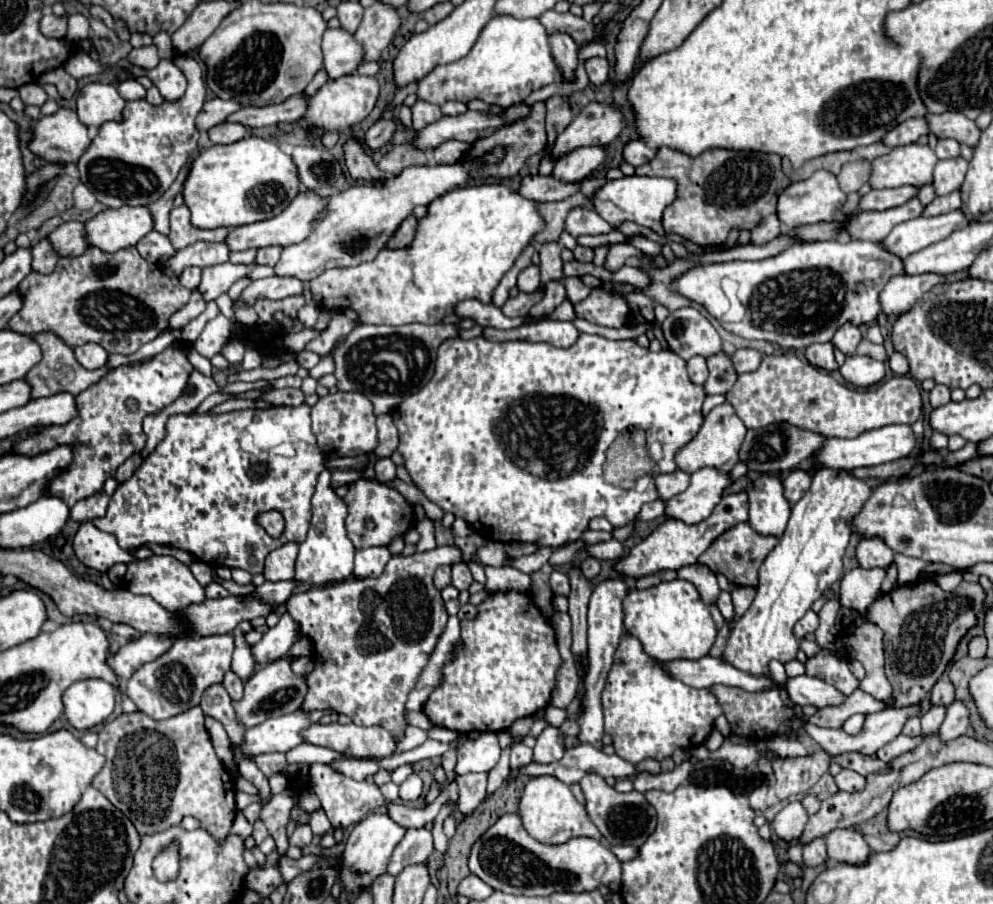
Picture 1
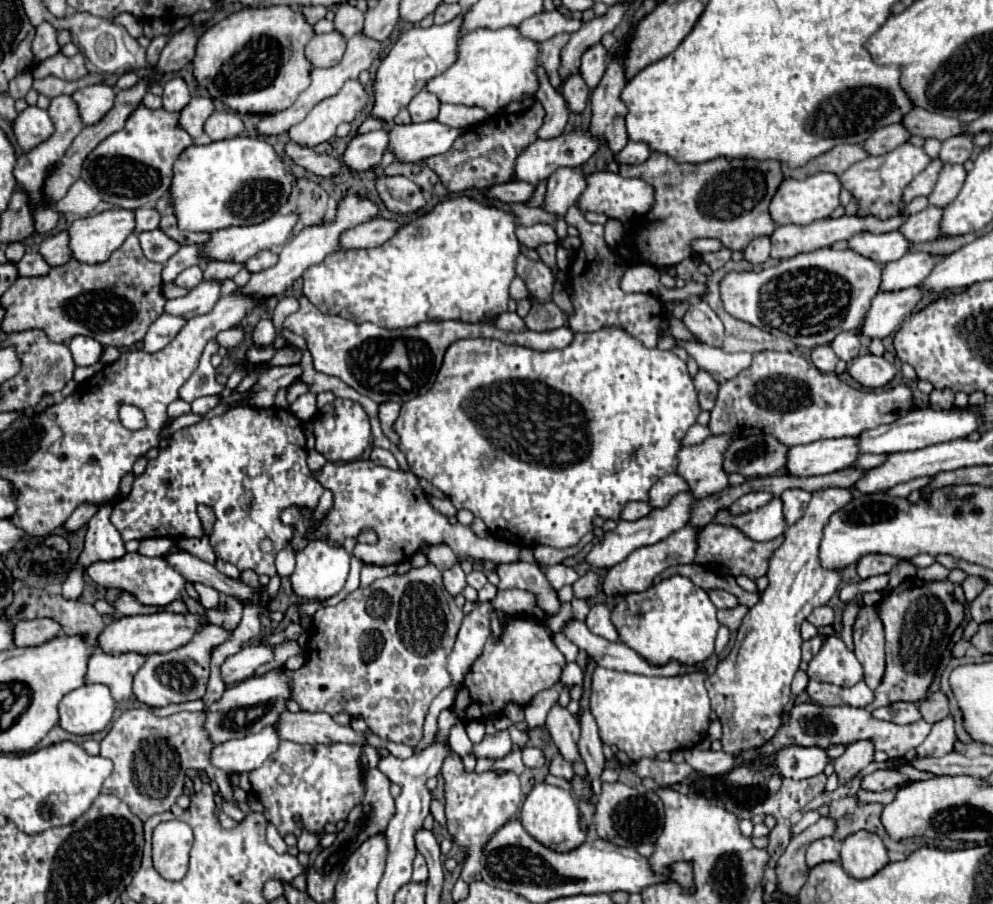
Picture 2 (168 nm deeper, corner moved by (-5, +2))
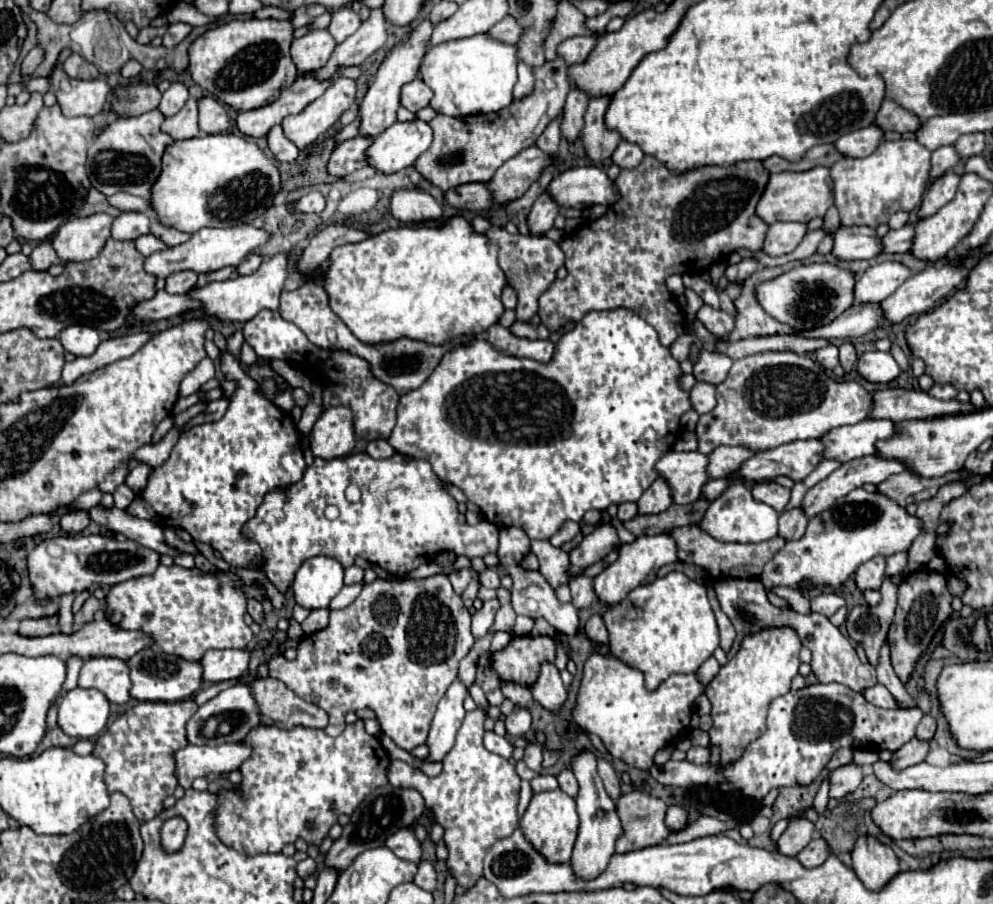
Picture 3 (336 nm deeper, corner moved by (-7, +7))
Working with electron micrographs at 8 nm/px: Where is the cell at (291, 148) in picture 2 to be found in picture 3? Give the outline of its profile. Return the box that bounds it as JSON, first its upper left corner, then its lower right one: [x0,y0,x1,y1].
[265,126,299,162]

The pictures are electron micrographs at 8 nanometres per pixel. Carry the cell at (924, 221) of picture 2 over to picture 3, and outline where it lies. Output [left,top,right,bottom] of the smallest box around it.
[881,224,913,254]

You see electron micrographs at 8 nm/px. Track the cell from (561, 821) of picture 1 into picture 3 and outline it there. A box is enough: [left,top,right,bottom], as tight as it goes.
[519,788,579,864]

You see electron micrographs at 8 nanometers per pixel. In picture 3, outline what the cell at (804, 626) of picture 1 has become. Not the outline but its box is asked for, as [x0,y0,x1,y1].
[811,592,845,616]

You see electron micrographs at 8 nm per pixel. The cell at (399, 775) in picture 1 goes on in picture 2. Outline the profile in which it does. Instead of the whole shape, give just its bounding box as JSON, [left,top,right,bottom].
[471,731,511,759]

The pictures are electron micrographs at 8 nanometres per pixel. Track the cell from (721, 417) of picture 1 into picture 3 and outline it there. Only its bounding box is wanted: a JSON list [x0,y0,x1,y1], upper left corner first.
[655,450,709,504]

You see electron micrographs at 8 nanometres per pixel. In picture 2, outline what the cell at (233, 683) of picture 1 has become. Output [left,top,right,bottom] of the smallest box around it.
[221,645,273,685]

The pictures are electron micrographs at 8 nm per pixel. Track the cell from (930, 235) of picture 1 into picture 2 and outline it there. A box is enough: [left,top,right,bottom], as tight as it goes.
[849,231,913,263]

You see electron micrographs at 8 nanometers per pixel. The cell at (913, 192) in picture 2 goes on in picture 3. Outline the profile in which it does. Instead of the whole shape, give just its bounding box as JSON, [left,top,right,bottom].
[931,146,959,180]

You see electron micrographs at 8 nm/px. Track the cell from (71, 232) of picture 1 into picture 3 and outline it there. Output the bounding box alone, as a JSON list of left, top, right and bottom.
[29,240,59,272]

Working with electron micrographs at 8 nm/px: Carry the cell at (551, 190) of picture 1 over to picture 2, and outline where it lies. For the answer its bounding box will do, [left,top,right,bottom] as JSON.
[489,181,535,203]

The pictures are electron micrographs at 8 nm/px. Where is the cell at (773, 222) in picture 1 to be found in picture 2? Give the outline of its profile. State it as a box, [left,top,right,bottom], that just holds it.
[745,235,771,265]

